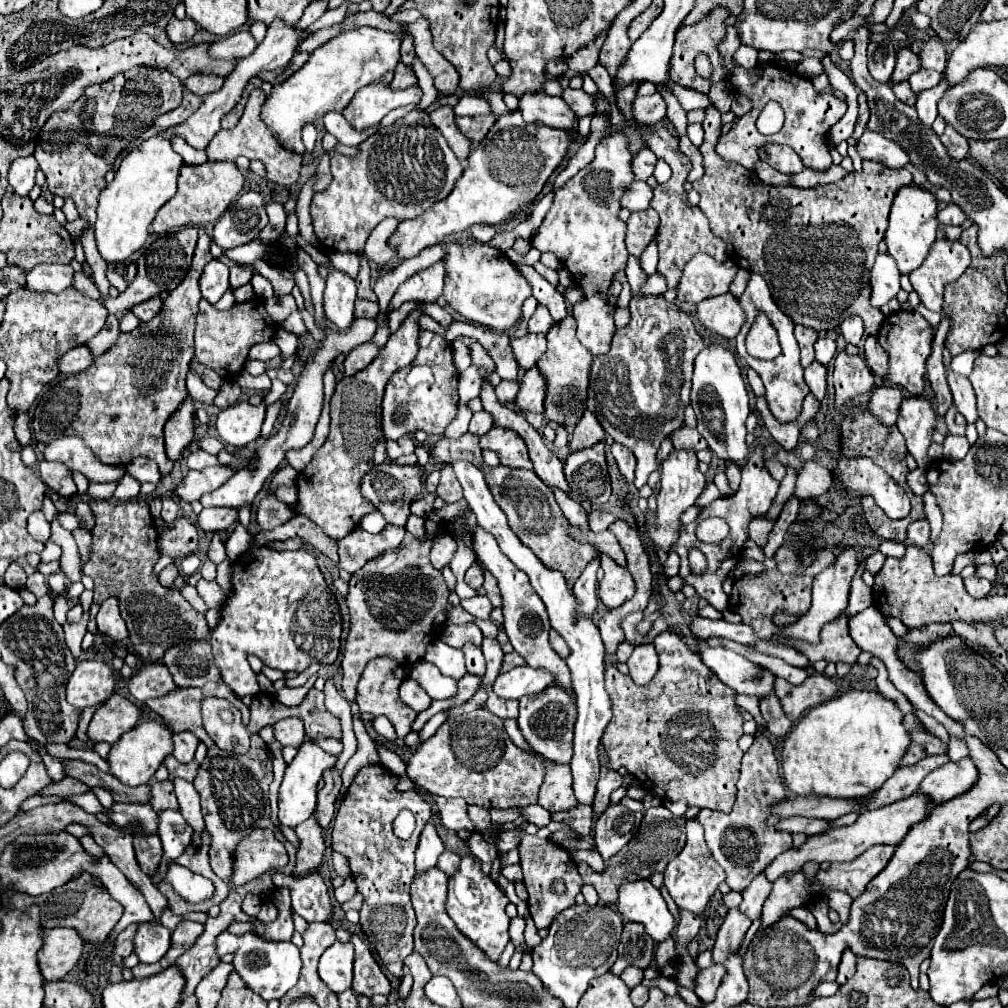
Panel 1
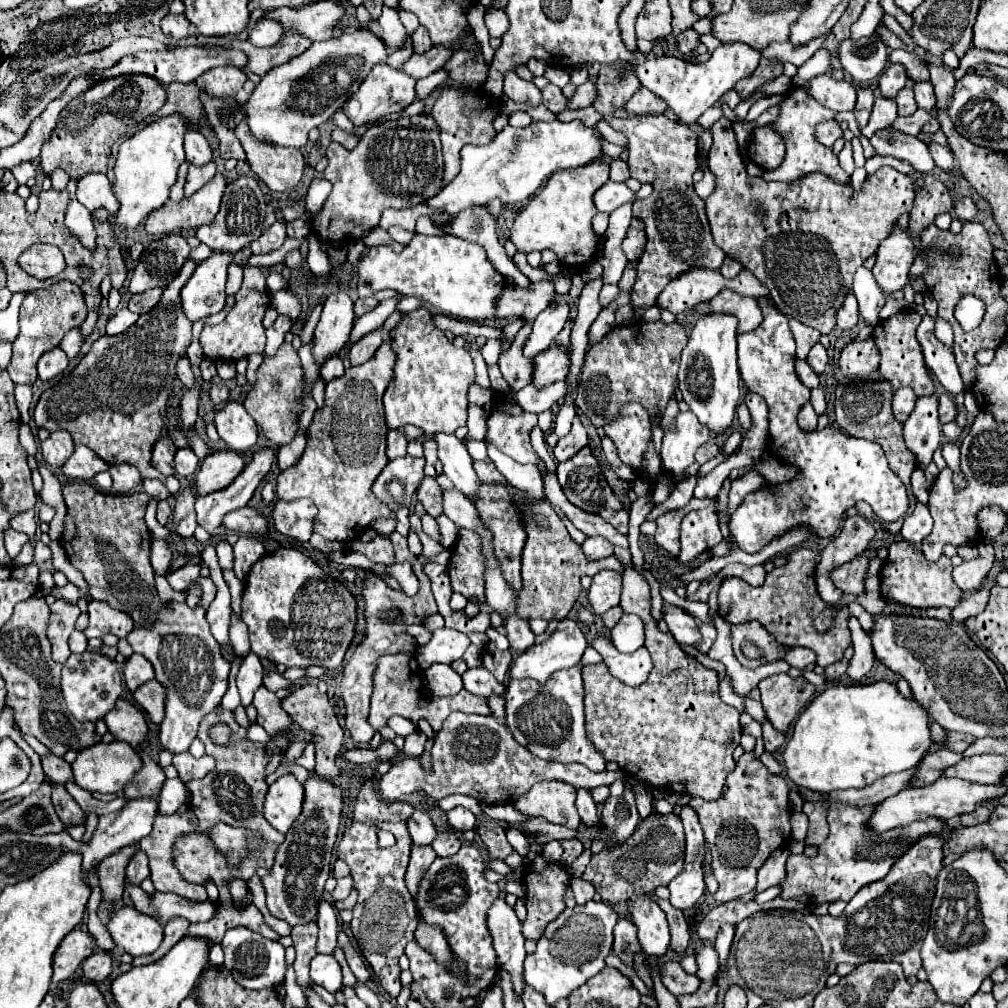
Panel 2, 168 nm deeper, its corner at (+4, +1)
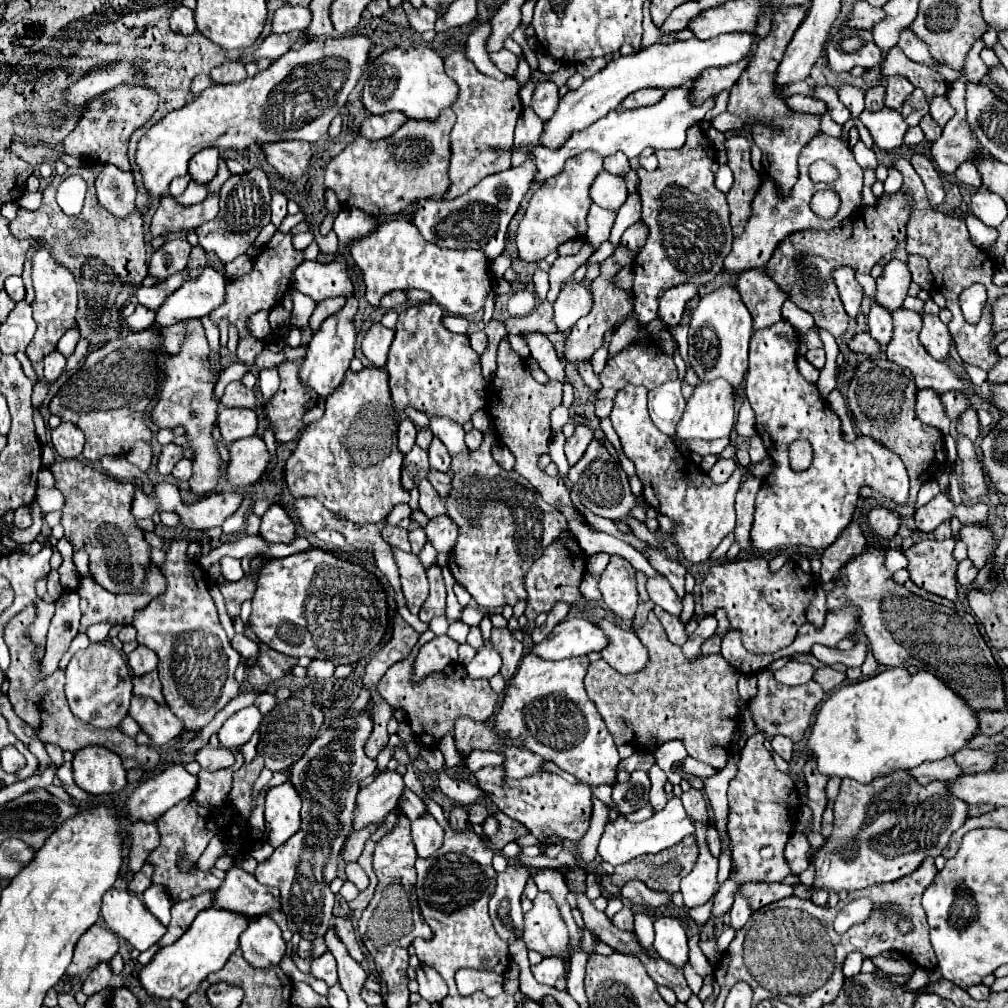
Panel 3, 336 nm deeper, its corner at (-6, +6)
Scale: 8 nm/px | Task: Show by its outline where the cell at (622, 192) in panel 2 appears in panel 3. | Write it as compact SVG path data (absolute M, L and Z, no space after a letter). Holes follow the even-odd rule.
M606 170L600 172L596 176L596 180L592 182L592 190L590 190L590 198L594 204L598 204L600 208L606 210L618 210L622 206L622 202L626 200L628 192L626 192L626 182L620 176L608 174Z

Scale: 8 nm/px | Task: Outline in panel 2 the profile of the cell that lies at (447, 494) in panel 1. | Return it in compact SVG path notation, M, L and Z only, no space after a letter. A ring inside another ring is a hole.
M424 477L416 495L418 495L418 501L422 501L422 505L432 517L442 515L442 487L436 483L434 477Z

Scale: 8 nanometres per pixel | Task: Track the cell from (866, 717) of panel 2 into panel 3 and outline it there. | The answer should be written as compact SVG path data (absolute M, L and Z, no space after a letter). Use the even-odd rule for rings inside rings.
M886 668L868 680L842 686L824 700L820 712L816 714L808 748L816 756L816 764L822 774L854 778L868 784L874 778L888 776L896 770L910 770L928 760L954 756L958 750L968 746L968 742L978 734L978 728L978 710L972 710L964 698L954 694L954 690L950 690L934 674L910 674L906 668Z

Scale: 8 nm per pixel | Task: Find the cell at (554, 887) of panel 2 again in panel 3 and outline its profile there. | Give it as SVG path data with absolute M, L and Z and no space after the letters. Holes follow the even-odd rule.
M538 892L532 910L524 914L524 940L530 950L536 950L544 958L564 958L568 976L568 928L550 894Z

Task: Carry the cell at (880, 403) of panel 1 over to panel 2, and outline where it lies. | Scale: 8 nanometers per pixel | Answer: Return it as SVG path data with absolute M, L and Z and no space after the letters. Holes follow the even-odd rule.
M902 387L902 389L896 389L894 391L894 399L892 399L892 411L894 411L894 417L904 423L910 415L910 411L914 409L914 403L916 403L916 395L914 391L910 391L910 387Z

